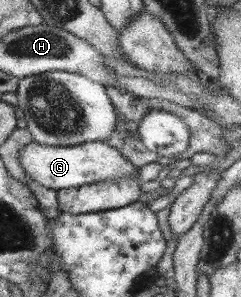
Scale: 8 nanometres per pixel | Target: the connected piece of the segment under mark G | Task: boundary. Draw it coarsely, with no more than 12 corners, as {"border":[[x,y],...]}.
{"border":[[104,141],[19,150],[27,177],[56,190],[132,177]]}

